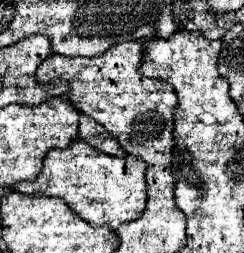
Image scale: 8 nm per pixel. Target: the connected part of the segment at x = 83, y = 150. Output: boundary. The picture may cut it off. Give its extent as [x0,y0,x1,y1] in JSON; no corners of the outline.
[16,140,146,230]

